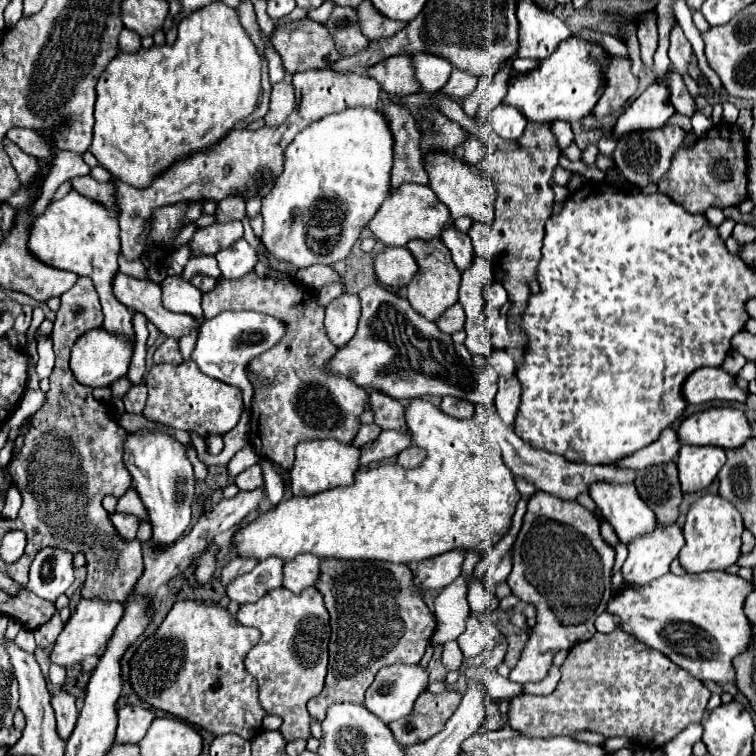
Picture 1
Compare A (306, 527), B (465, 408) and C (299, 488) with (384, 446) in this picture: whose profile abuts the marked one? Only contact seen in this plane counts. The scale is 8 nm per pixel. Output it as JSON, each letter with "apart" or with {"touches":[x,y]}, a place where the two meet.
{"A":{"touches":[372,465]},"B":"apart","C":{"touches":[359,457]}}

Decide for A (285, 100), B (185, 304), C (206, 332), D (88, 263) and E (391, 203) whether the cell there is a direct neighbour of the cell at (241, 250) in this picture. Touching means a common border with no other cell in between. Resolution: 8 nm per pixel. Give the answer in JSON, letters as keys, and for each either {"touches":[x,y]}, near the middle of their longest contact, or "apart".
{"A":"apart","B":"apart","C":"apart","D":"apart","E":"apart"}

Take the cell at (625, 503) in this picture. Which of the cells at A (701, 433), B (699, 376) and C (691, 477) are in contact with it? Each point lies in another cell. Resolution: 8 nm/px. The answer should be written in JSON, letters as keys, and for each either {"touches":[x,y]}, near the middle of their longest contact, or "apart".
{"A":"apart","B":"apart","C":"apart"}

